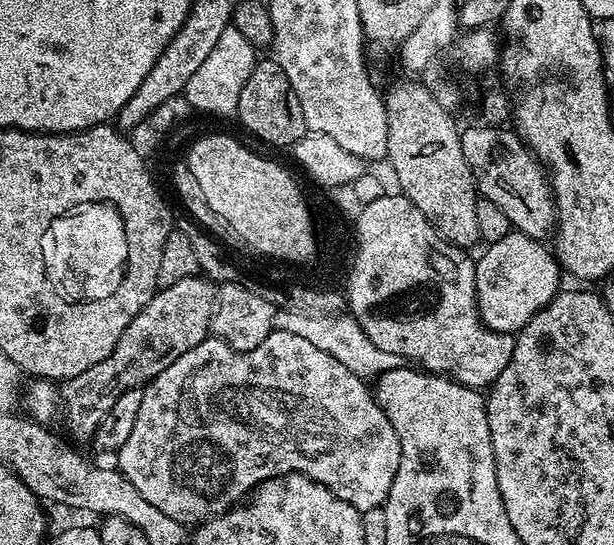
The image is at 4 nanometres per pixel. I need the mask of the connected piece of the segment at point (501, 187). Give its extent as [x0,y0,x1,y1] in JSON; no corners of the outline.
[459,125,557,241]

